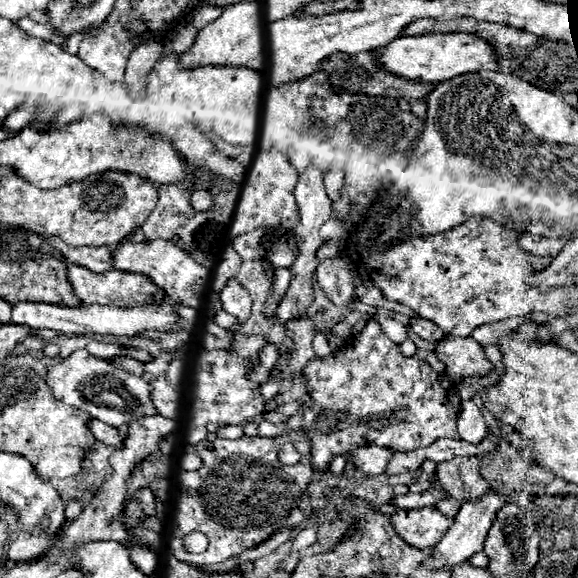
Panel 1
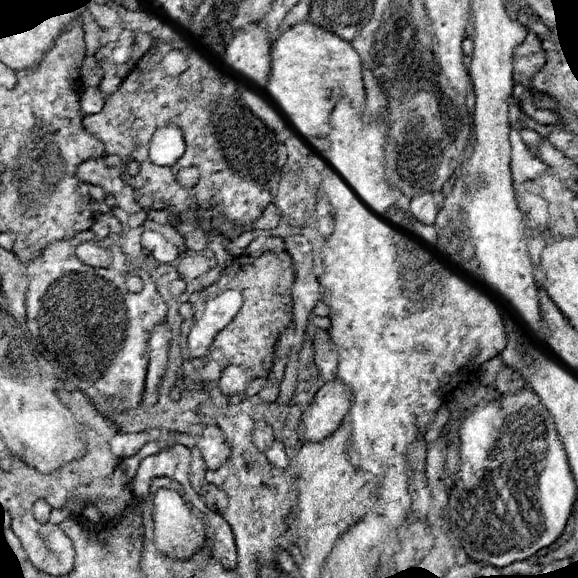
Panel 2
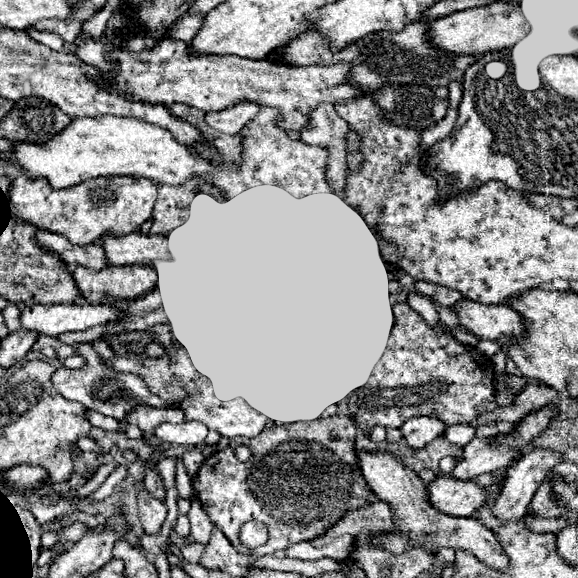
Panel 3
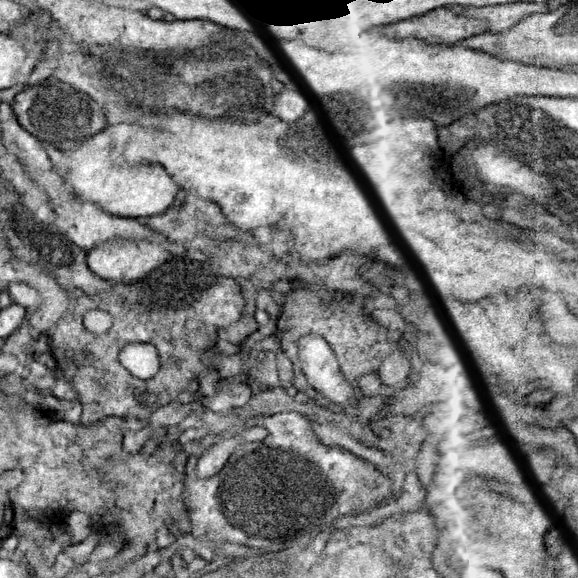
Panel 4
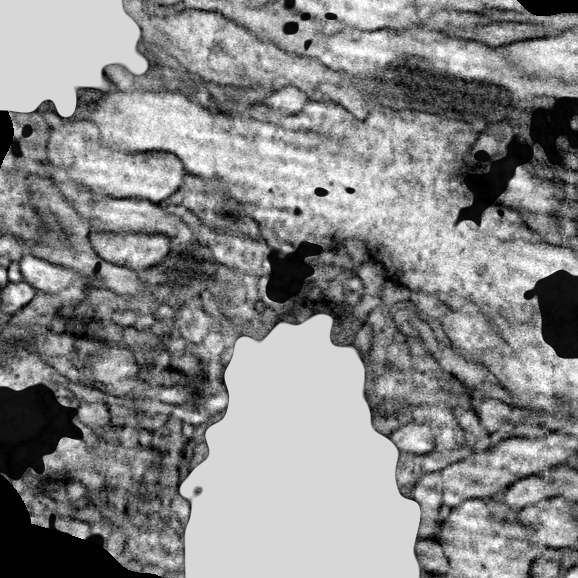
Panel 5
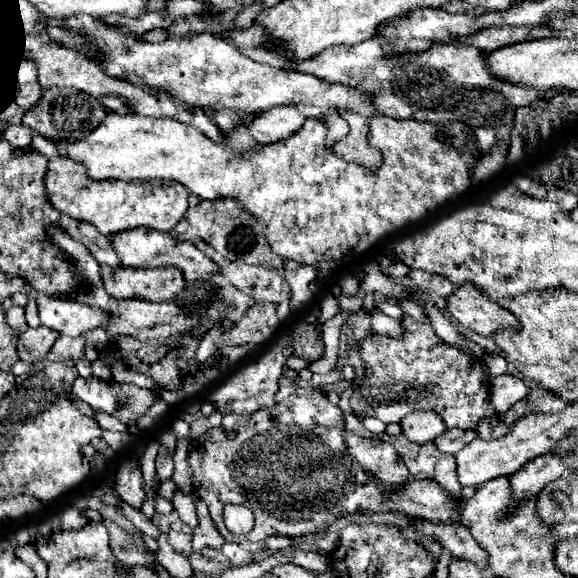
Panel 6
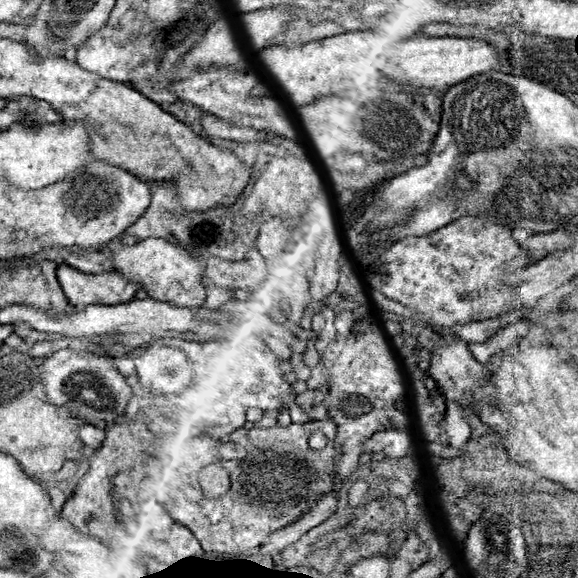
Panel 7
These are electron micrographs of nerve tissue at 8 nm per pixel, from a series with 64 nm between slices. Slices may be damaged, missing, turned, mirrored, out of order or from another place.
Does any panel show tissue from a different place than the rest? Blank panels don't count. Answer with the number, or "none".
none

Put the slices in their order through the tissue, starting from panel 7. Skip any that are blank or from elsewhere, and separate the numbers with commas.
7, 1, 3, 6, 5, 4, 2

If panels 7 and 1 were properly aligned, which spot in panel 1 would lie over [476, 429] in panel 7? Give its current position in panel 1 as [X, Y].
[492, 429]

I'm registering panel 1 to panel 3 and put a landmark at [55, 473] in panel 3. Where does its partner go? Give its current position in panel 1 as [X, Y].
[34, 469]

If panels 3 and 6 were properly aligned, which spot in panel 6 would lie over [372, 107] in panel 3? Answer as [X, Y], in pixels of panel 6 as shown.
[412, 133]

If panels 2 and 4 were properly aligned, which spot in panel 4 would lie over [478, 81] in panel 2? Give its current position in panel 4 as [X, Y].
[194, 12]

